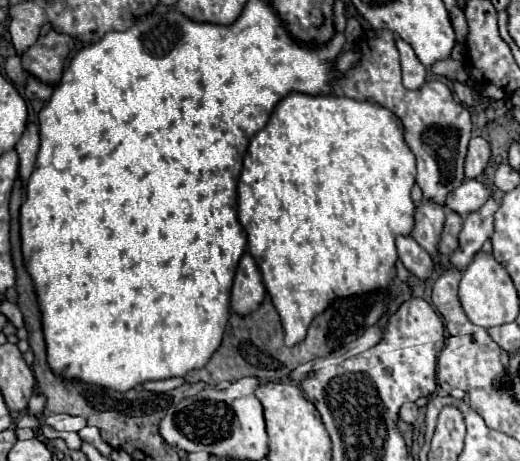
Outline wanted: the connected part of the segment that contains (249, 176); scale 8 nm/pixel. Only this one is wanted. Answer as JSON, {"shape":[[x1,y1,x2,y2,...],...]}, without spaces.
{"shape":[[290,93,284,97,268,125,258,131,248,145,248,153,244,157,244,169,240,175,238,183,238,219,248,235,248,251,256,259,256,265,262,273,264,287,280,315,282,329,284,329,284,345,294,347,306,337,306,329,310,327,312,319,320,315,320,311,326,311,328,305,332,305,336,299,350,299,356,295,368,295,368,291,384,291,384,287,392,287,396,279,396,261,398,261,398,251,396,251,396,237,398,235,412,235,412,223,416,223,416,205,410,197,410,191,416,183,416,163,410,147,404,143,404,127,400,119,378,105,372,105,370,101,354,101,348,97,338,97,338,95,302,95,302,93]]}

